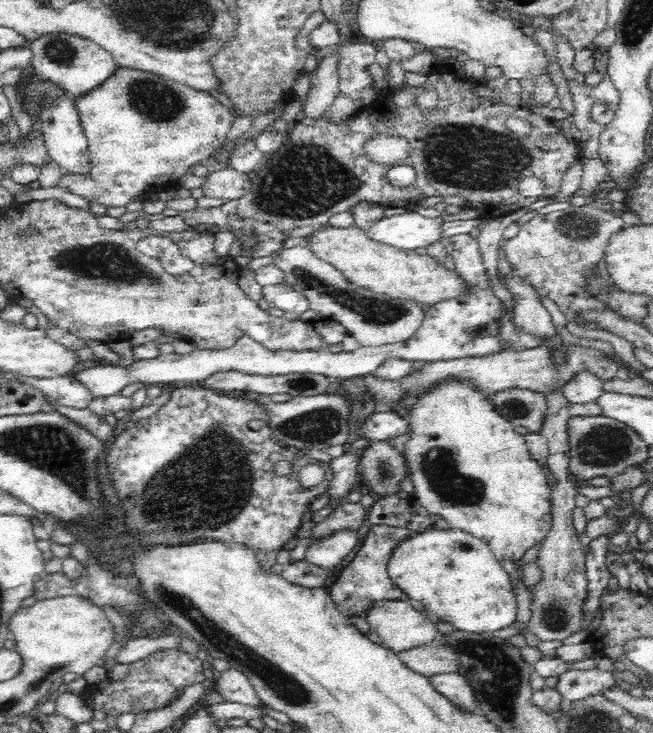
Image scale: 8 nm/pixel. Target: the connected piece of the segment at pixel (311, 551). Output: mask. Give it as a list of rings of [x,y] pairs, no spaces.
[[[342,532],[342,534],[330,536],[328,540],[310,545],[303,560],[312,566],[319,566],[324,569],[334,567],[354,548],[356,542],[356,532],[354,534]]]

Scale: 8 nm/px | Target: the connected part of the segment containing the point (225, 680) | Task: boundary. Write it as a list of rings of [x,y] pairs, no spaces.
[[[232,667],[226,668],[216,673],[214,681],[214,688],[223,696],[225,702],[245,704],[257,709],[266,708],[249,678],[242,671]]]

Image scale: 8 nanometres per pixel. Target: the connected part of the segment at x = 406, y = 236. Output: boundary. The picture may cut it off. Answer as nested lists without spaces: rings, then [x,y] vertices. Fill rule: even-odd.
[[[416,212],[384,217],[364,231],[365,237],[377,244],[402,250],[425,247],[439,238],[441,217],[424,217]]]

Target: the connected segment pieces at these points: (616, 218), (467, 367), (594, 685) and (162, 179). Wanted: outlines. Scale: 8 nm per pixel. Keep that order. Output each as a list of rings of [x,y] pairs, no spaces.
[[[584,205],[584,210],[576,210],[571,207],[565,210],[554,210],[548,214],[536,214],[531,220],[519,226],[518,233],[510,240],[502,240],[501,246],[505,250],[508,262],[514,273],[526,279],[528,283],[536,287],[542,296],[548,296],[558,308],[564,312],[568,321],[573,322],[571,314],[592,307],[606,307],[594,300],[583,289],[583,274],[592,264],[598,262],[605,252],[609,238],[625,227],[624,217],[621,212],[602,212],[593,209],[592,205]]]
[[[569,345],[569,364],[560,371],[554,371],[550,367],[550,355],[542,346],[530,350],[521,349],[520,351],[504,349],[500,352],[490,352],[490,354],[484,355],[426,362],[423,365],[418,370],[413,368],[406,376],[402,376],[398,380],[387,380],[375,375],[331,380],[330,392],[343,396],[352,406],[358,404],[363,409],[372,403],[375,412],[394,413],[410,424],[413,407],[417,404],[417,400],[420,400],[420,396],[430,395],[447,383],[466,385],[472,393],[480,396],[488,396],[508,388],[531,388],[531,390],[546,393],[556,386],[565,385],[580,370],[590,370],[590,373],[606,382],[615,380],[620,369],[610,358],[605,357],[605,354],[591,348],[584,348],[584,346],[573,345]]]
[[[572,668],[564,671],[564,674],[560,674],[556,689],[562,692],[564,698],[573,702],[600,694],[608,688],[616,688],[618,685],[626,687],[619,677],[608,671],[598,668],[594,670]]]
[[[118,68],[116,74],[92,94],[76,98],[76,101],[88,140],[89,168],[86,174],[68,184],[68,190],[82,196],[86,202],[106,206],[126,206],[144,190],[179,181],[194,164],[201,164],[222,145],[235,119],[224,104],[206,91],[170,81],[168,77],[126,68]]]

